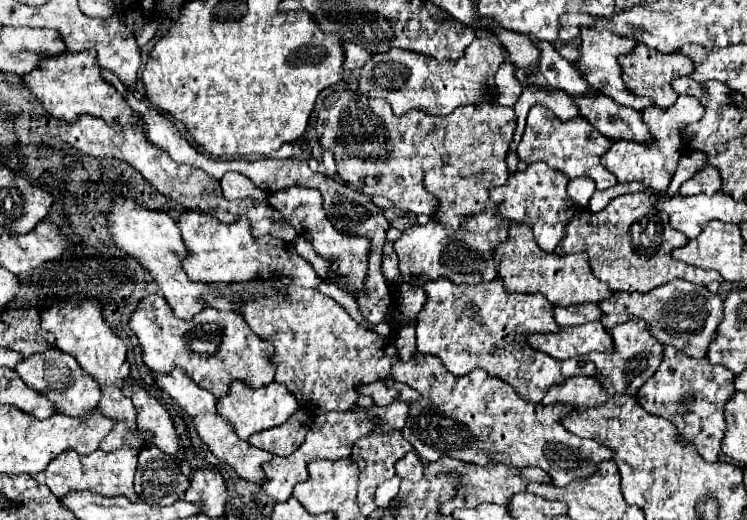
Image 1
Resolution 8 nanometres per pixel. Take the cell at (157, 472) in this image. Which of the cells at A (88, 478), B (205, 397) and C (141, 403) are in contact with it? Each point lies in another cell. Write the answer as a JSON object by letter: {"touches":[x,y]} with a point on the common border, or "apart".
{"A":{"touches":[134,475]},"B":"apart","C":{"touches":[161,450]}}

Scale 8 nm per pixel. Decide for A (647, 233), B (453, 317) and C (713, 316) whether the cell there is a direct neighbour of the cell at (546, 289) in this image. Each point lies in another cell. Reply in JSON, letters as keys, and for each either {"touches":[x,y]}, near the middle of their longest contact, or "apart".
{"A":{"touches":[589,267]},"B":{"touches":[524,292]},"C":{"touches":[606,299]}}

